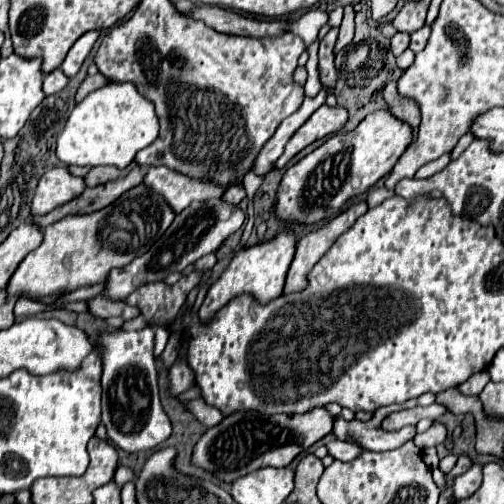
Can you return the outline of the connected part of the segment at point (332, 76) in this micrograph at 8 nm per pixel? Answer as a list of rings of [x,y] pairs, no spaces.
[[[330,29],[320,43],[320,81],[326,87],[336,85],[336,69],[334,69],[336,39],[338,39],[338,29]]]

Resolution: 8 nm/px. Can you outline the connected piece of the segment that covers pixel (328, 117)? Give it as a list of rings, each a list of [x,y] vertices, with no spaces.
[[[322,105],[318,111],[310,115],[310,119],[294,133],[294,137],[288,141],[286,151],[276,161],[276,167],[282,169],[298,151],[302,151],[306,145],[314,143],[316,139],[322,139],[326,135],[338,133],[348,121],[348,111],[344,107],[328,107]]]

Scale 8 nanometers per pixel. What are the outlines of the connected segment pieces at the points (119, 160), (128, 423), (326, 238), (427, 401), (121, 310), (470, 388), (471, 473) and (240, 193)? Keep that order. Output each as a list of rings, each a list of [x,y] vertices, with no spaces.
[[[108,83],[82,99],[70,113],[64,131],[56,141],[56,155],[68,165],[116,165],[128,167],[136,153],[158,137],[154,103],[138,93],[132,83]]]
[[[144,327],[142,331],[114,331],[104,333],[98,341],[104,375],[102,375],[102,423],[108,429],[110,441],[132,453],[160,445],[172,433],[168,415],[160,405],[158,395],[158,367],[154,357],[154,331]]]
[[[366,203],[352,205],[344,213],[340,213],[336,219],[326,223],[320,229],[314,229],[306,233],[298,243],[296,243],[296,255],[292,259],[292,265],[286,275],[286,285],[284,285],[284,295],[290,295],[294,291],[302,291],[308,283],[308,273],[312,267],[326,255],[326,251],[332,247],[332,243],[348,231],[356,223],[360,215],[368,211]]]
[[[426,393],[426,395],[420,395],[420,397],[414,397],[414,399],[406,401],[402,405],[386,405],[386,407],[380,407],[378,411],[374,411],[372,419],[368,419],[368,421],[358,421],[358,419],[346,421],[342,417],[334,417],[334,435],[340,441],[342,439],[344,441],[354,441],[368,451],[396,449],[402,443],[406,443],[408,439],[412,439],[416,435],[416,429],[414,427],[404,427],[400,431],[388,433],[388,431],[382,431],[382,419],[386,415],[390,415],[392,411],[398,411],[398,409],[408,409],[408,407],[416,407],[416,405],[432,405],[434,399],[436,397],[432,393]]]
[[[98,295],[98,297],[90,299],[88,305],[90,305],[92,315],[96,315],[96,317],[100,317],[100,319],[122,317],[124,321],[128,321],[128,319],[134,319],[134,317],[140,315],[138,307],[130,307],[130,305],[126,305],[124,301],[110,301],[110,299],[106,299],[104,295]]]
[[[484,369],[484,371],[472,373],[468,381],[464,381],[462,385],[458,385],[458,391],[464,393],[464,395],[478,395],[488,381],[490,381],[490,375],[488,375],[488,371]]]
[[[472,465],[464,475],[454,477],[454,481],[452,481],[454,497],[456,499],[470,497],[478,489],[480,483],[482,483],[482,467],[480,465]]]
[[[234,185],[230,189],[226,189],[226,193],[222,195],[222,201],[224,203],[232,203],[232,205],[238,205],[242,199],[246,197],[246,191],[242,185]]]

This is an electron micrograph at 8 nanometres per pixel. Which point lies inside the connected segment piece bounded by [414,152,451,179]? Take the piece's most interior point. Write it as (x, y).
(433, 167)

